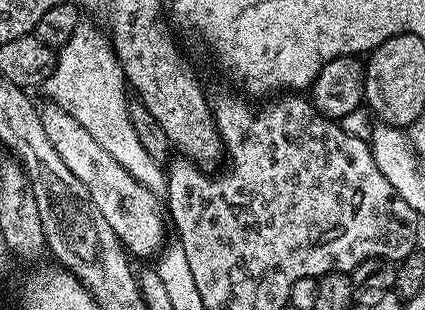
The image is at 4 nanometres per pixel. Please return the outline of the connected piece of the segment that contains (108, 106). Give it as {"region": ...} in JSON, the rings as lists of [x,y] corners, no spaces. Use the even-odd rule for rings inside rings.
{"region":[[[84,21],[74,29],[74,37],[59,48],[42,90],[51,102],[66,109],[66,113],[70,113],[70,117],[74,117],[74,121],[78,121],[78,125],[82,125],[82,129],[86,129],[90,137],[94,137],[94,141],[98,141],[98,145],[102,145],[102,149],[106,149],[106,153],[110,153],[110,157],[114,157],[114,161],[130,173],[130,177],[149,189],[163,188],[166,183],[165,168],[152,160],[150,153],[142,149],[142,141],[132,134],[128,116],[130,95],[126,90],[124,71],[107,34],[97,27],[91,27],[88,21]]]}

